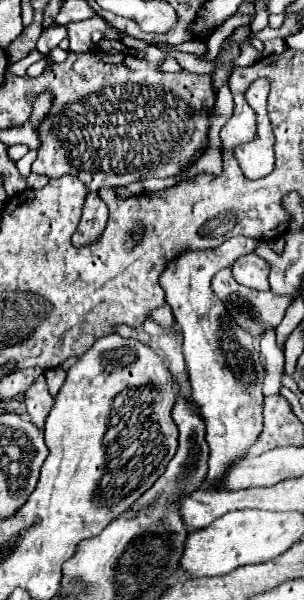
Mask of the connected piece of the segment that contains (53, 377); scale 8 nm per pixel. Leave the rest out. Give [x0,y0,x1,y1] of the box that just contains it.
[44,367,66,396]

